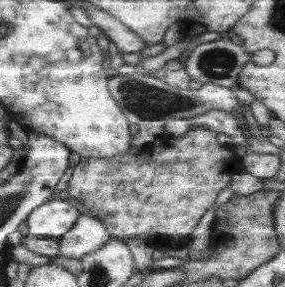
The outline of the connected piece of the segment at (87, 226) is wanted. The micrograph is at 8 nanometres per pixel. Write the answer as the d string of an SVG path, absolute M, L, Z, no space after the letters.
M81 214L74 228L60 240L60 256L82 261L90 252L102 248L108 238L103 221Z

